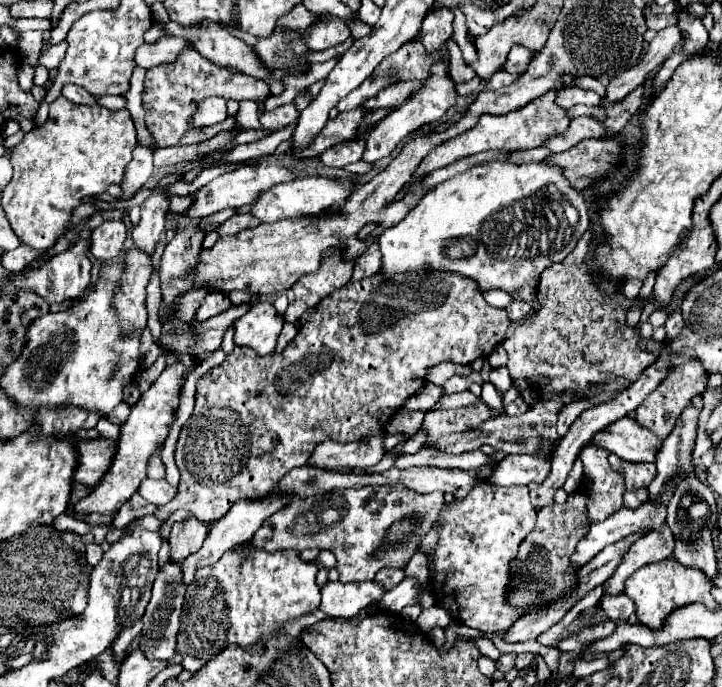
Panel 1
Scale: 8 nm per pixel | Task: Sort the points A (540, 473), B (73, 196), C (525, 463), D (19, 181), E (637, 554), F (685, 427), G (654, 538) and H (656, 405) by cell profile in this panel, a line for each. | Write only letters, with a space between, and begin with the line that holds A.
A C
B D
E G
F
H

